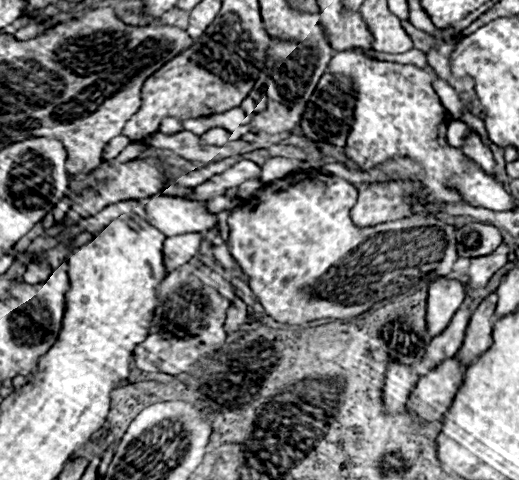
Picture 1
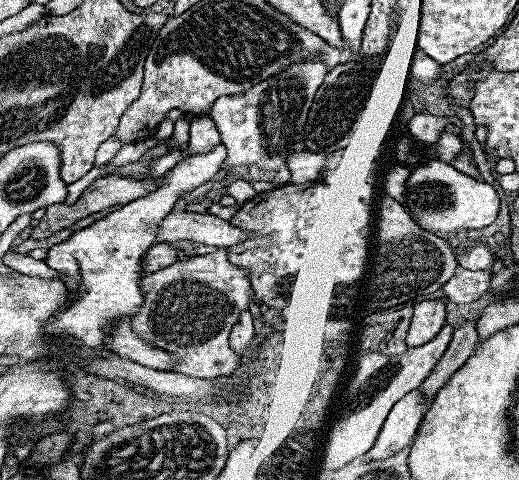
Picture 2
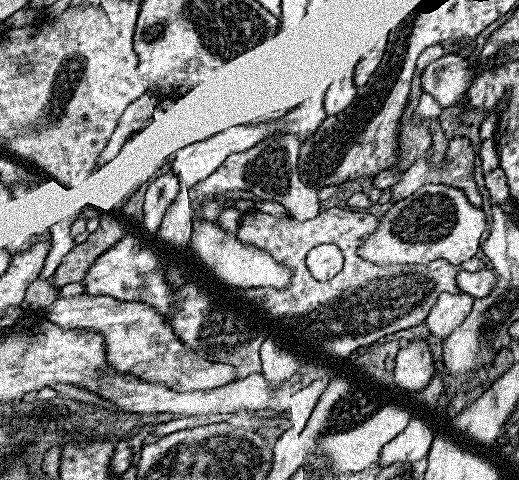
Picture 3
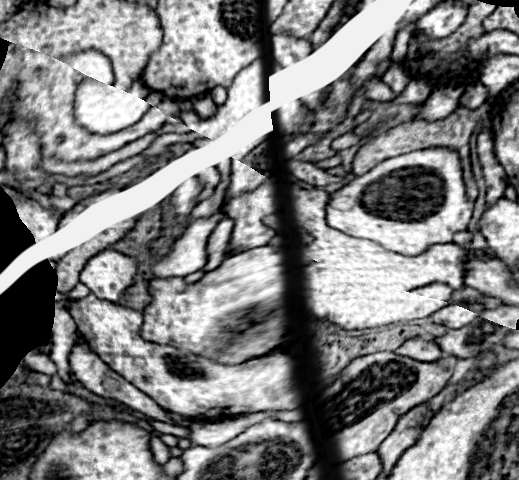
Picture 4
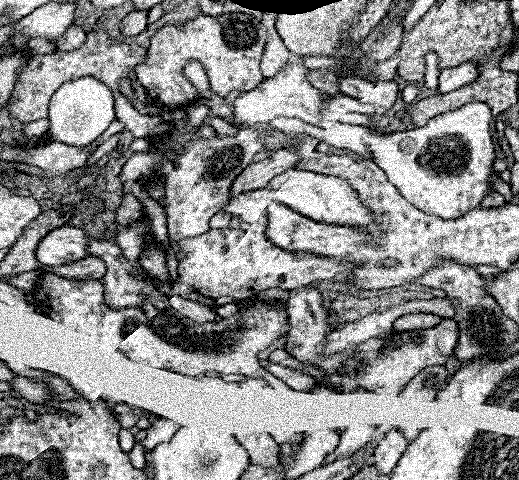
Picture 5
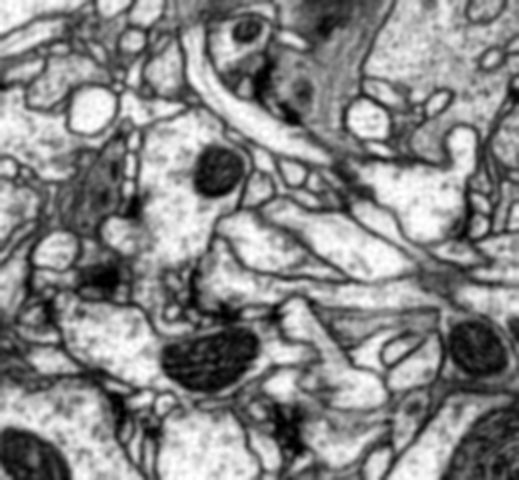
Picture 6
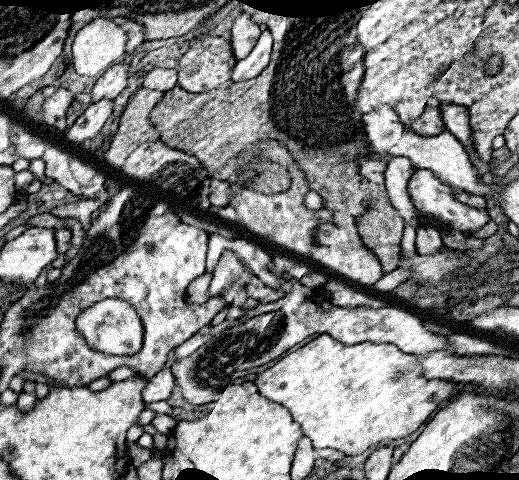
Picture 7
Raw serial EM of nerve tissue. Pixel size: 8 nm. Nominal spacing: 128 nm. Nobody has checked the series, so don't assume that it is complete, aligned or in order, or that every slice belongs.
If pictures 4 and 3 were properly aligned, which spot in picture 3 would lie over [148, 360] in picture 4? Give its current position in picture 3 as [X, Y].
[153, 351]

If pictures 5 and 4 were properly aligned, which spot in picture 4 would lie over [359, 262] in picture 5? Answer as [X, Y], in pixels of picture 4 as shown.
[357, 296]

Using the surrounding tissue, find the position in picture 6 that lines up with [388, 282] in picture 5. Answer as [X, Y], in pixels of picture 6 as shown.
[375, 308]

